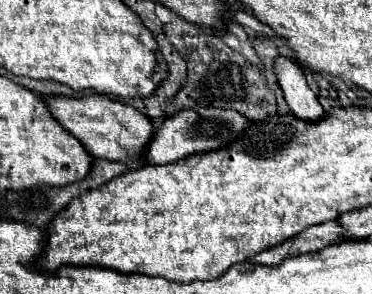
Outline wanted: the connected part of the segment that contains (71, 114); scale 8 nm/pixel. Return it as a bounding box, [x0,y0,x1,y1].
[48,94,154,162]

